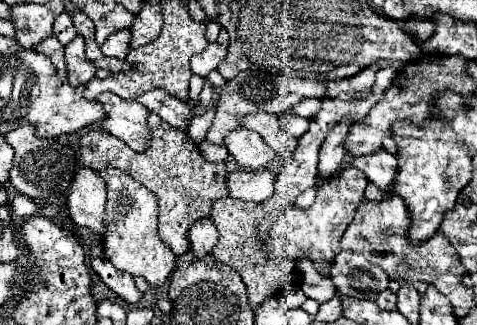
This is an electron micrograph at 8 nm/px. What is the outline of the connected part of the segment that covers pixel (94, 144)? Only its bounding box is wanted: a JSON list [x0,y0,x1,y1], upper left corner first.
[80,112,228,256]

